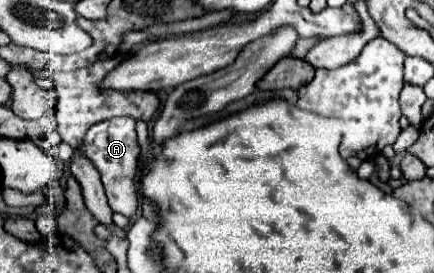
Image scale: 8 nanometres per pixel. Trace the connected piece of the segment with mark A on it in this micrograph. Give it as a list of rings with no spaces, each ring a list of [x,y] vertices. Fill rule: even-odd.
[[[111,118],[93,124],[85,138],[81,140],[81,154],[91,160],[91,164],[99,170],[101,182],[105,186],[105,194],[109,200],[111,210],[121,212],[123,216],[131,218],[137,210],[137,192],[135,192],[135,172],[137,172],[137,158],[139,158],[139,144],[137,144],[137,134],[135,134],[135,120],[133,118]]]

